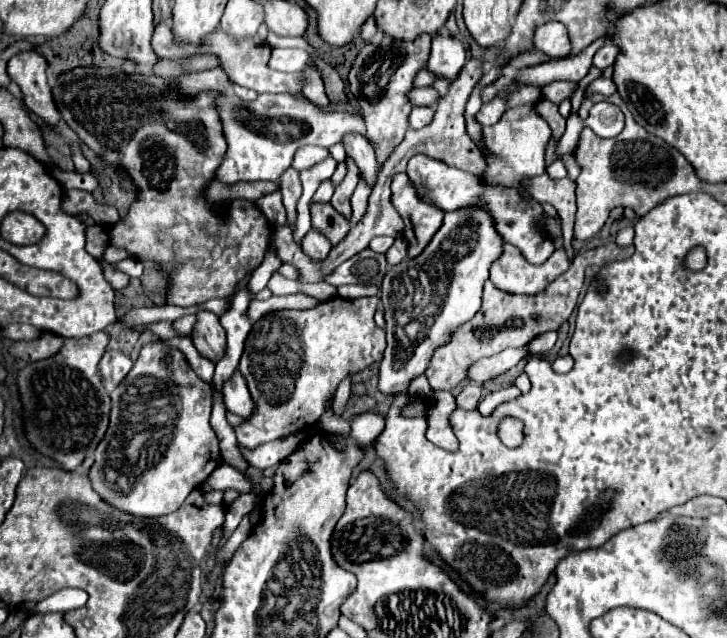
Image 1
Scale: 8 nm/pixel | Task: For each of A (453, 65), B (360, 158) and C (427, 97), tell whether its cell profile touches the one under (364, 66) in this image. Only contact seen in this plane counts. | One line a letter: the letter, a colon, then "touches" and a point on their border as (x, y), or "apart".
A: touches (429, 52)
B: touches (373, 150)
C: touches (407, 99)

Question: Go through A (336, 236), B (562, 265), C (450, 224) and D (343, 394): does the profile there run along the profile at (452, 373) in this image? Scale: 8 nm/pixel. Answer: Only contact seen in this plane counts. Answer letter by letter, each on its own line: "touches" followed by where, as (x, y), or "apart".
A: apart
B: touches (523, 293)
C: touches (459, 327)
D: apart

